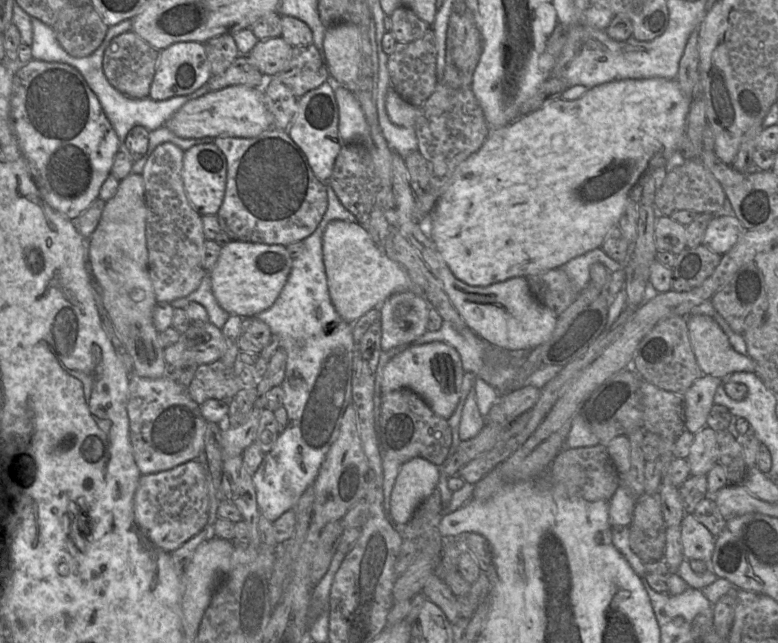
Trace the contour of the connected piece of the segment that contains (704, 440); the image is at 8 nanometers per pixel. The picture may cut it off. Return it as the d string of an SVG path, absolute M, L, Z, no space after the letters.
M705 426L694 434L687 461L691 475L707 475L718 463L719 446L717 432Z

